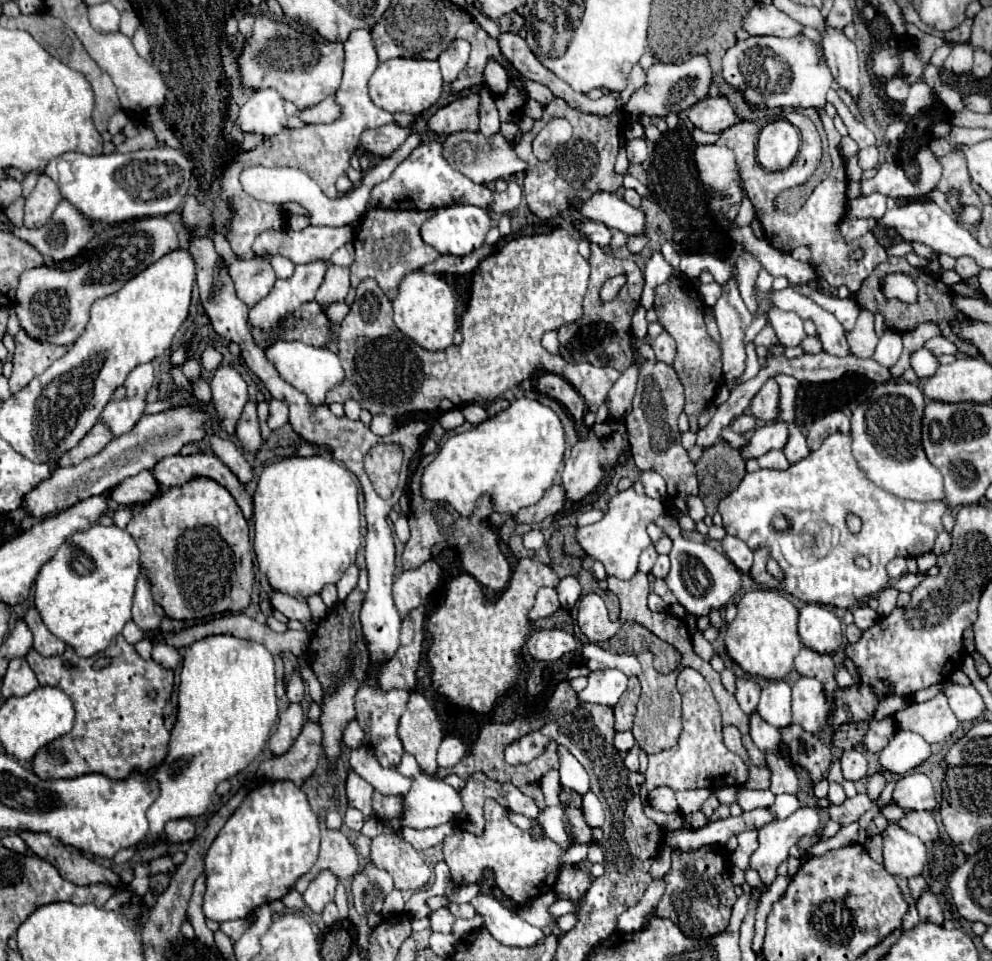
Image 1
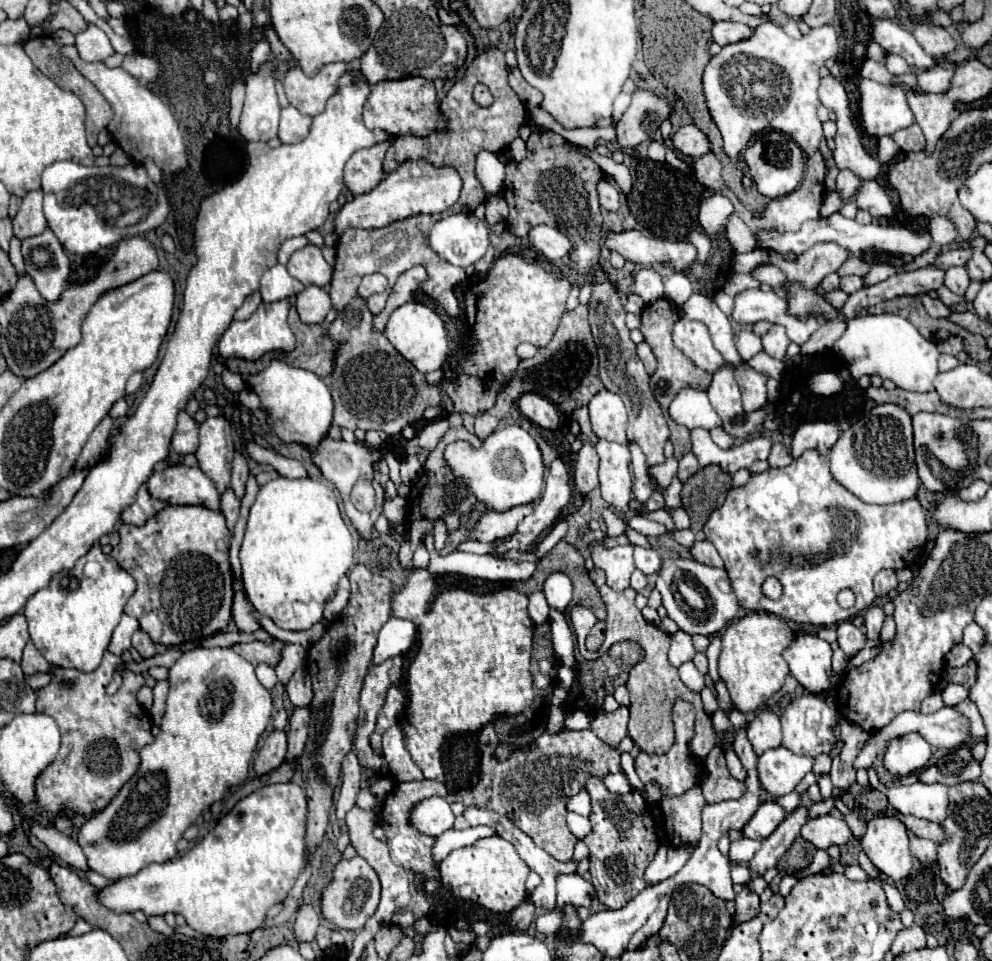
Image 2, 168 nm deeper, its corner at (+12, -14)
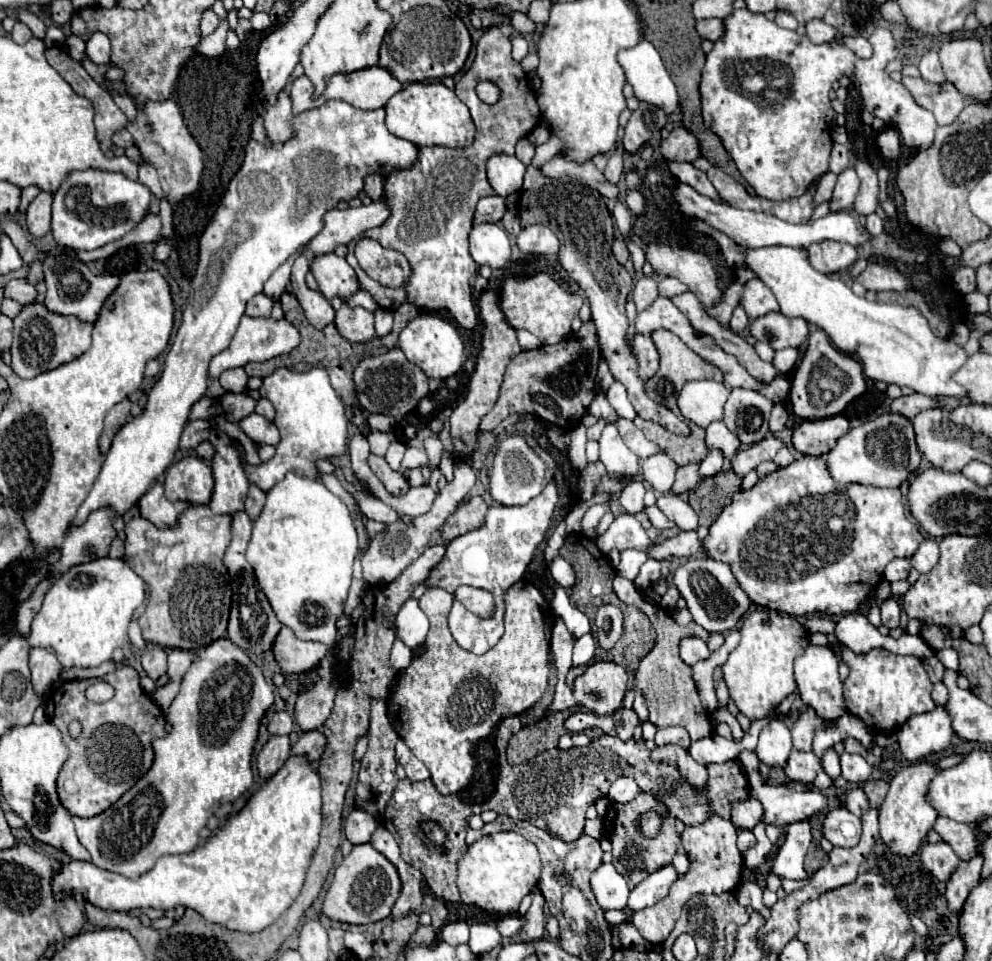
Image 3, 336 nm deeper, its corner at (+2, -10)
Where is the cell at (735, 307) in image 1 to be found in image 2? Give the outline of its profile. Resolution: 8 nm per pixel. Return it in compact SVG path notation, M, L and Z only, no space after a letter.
M723 366L719 372L713 374L713 382L707 394L711 406L715 408L715 412L723 422L723 430L739 440L747 440L751 434L755 434L757 428L767 418L767 414L773 410L771 404L765 404L749 414L743 410L741 392L733 376L733 366Z

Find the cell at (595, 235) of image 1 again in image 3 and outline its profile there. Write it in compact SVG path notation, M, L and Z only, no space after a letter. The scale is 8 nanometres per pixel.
M533 224L519 232L517 246L529 254L557 254L561 242L557 240L557 234L549 226Z

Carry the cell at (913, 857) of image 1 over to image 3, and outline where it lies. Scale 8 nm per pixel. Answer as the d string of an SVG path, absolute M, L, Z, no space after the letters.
M917 762L909 764L891 778L891 788L887 792L887 798L879 808L879 838L883 840L891 856L911 858L913 854L917 854L925 834L933 828L937 810L927 804L925 796L927 796L927 786L937 772L939 770L933 764Z

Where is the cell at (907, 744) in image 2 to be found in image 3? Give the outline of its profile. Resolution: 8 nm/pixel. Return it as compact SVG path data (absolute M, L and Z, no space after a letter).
M943 706L933 712L911 716L897 734L901 756L909 762L919 762L931 754L943 752L953 736L951 720Z

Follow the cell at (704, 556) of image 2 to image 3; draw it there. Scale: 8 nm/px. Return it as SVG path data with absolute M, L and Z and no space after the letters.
M679 532L675 538L665 540L663 544L653 544L649 548L649 556L655 560L665 560L669 556L695 556L701 550L701 540L697 532Z

